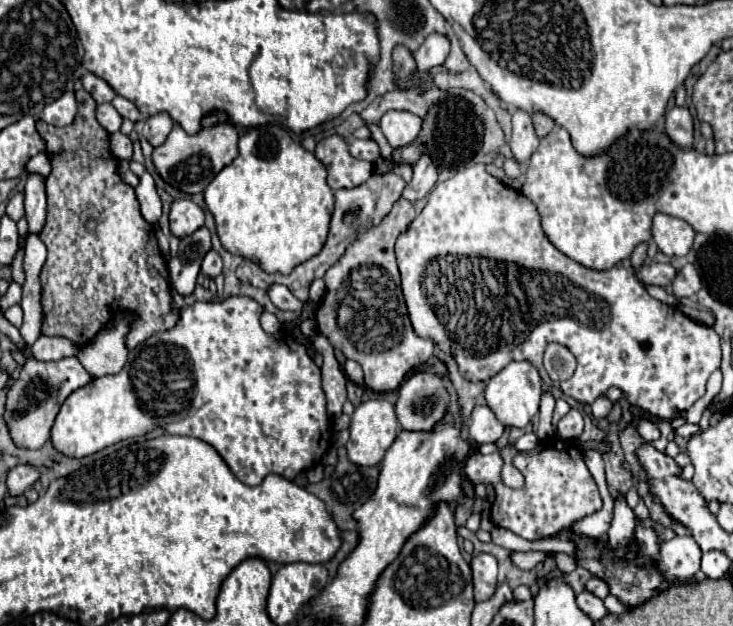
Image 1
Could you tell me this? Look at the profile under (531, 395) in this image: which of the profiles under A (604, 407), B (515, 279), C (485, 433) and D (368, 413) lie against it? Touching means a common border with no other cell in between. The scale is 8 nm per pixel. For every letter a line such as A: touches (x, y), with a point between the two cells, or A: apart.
A: apart
B: touches (518, 360)
C: touches (494, 414)
D: apart

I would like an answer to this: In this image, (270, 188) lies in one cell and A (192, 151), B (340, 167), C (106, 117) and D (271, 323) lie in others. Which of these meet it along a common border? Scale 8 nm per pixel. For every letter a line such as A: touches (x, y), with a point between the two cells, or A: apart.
A: touches (225, 165)
B: touches (326, 171)
C: apart
D: apart

